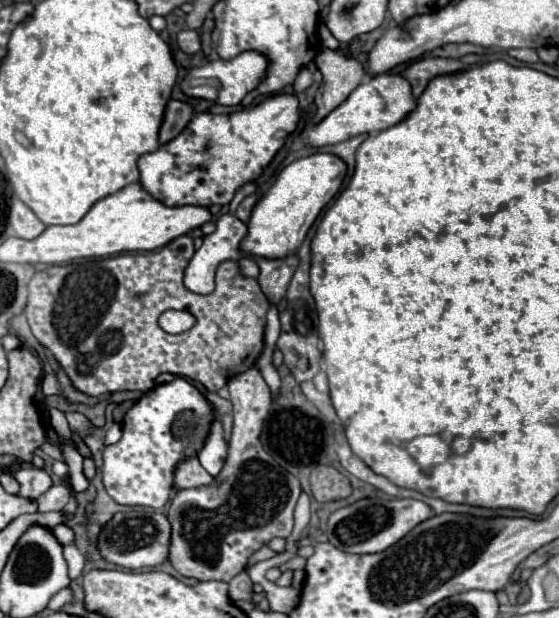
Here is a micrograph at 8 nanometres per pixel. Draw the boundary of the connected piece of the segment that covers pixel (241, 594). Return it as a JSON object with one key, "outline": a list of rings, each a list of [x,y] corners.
{"outline":[[[244,569],[242,573],[238,573],[230,583],[230,599],[232,601],[250,601],[252,599],[252,595],[254,595],[254,591],[252,591],[252,581],[250,581],[250,577],[248,577],[248,571]]]}

